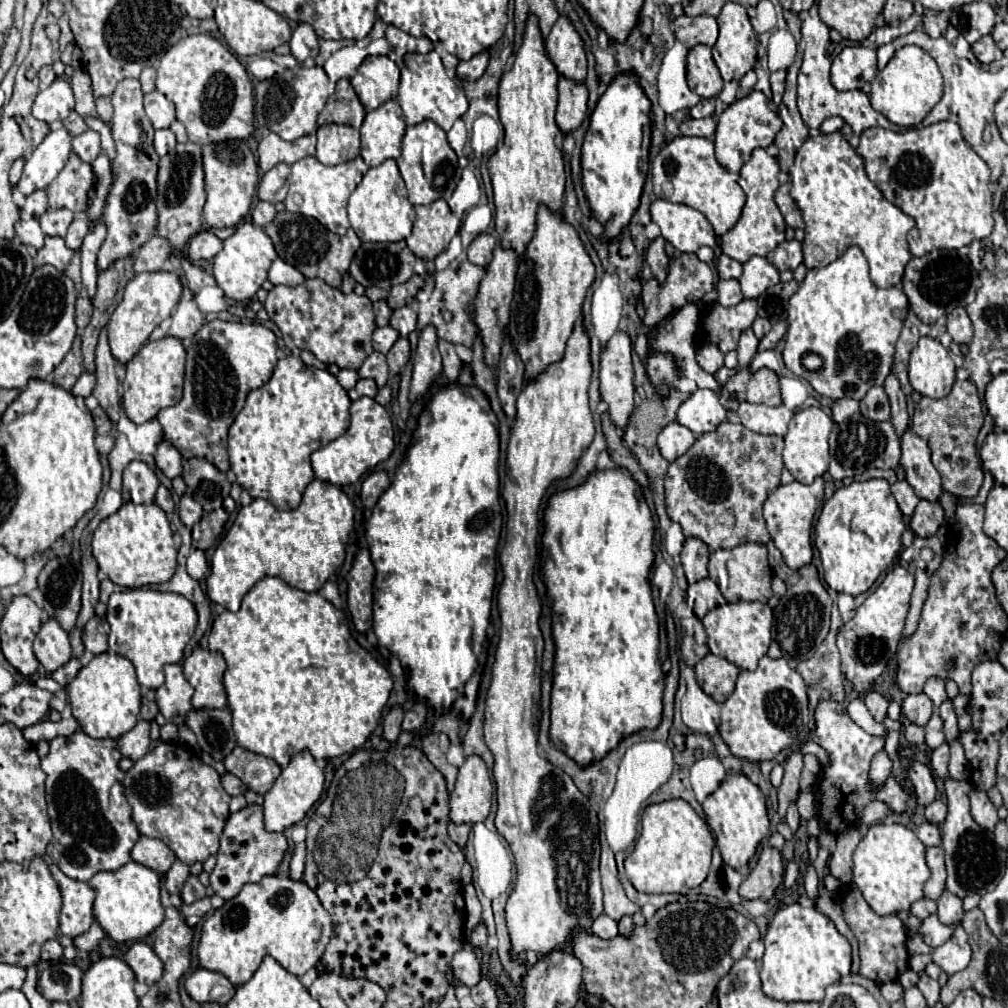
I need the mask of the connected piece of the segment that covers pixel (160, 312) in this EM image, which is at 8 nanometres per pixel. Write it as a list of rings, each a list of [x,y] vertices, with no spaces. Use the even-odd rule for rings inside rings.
[[[173,271],[169,273],[137,273],[133,277],[133,281],[129,281],[129,285],[125,287],[123,293],[123,301],[117,305],[115,313],[111,315],[111,321],[107,325],[107,333],[109,333],[109,347],[113,357],[119,363],[129,363],[131,357],[141,349],[141,345],[149,339],[149,335],[153,333],[153,329],[171,315],[171,311],[175,309],[177,301],[181,297],[181,281],[179,275],[175,275]]]

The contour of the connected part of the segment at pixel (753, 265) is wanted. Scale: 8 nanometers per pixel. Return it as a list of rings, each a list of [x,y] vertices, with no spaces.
[[[751,257],[743,265],[743,277],[739,279],[741,291],[747,299],[755,299],[761,293],[765,293],[769,287],[777,285],[779,271],[765,259],[765,257]]]

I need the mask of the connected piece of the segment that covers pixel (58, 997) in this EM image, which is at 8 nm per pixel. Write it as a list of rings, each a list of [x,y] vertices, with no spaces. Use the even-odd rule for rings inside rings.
[[[67,961],[47,963],[39,973],[41,995],[47,1001],[73,1001],[81,995],[81,969]]]

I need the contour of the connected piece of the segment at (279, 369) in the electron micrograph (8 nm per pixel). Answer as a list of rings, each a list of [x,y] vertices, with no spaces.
[[[299,357],[279,359],[271,379],[261,389],[255,389],[247,395],[245,407],[235,417],[229,429],[229,463],[231,463],[231,471],[237,477],[237,483],[243,489],[247,489],[251,497],[267,499],[281,511],[297,509],[305,487],[315,477],[309,455],[347,431],[349,405],[351,405],[351,399],[347,391],[339,385],[335,375],[331,375],[327,369],[311,371],[303,365]]]

